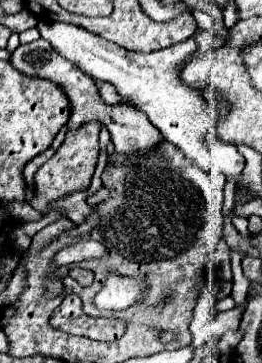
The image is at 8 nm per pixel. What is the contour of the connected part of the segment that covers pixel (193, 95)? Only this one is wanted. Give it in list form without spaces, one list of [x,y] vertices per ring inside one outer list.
[[[38,23],[42,39],[46,39],[58,53],[66,59],[76,63],[84,73],[94,77],[96,81],[112,83],[122,95],[132,99],[132,105],[144,111],[150,121],[162,131],[162,135],[176,145],[188,161],[198,165],[206,173],[224,173],[224,177],[236,179],[244,169],[244,157],[240,151],[230,145],[222,143],[220,139],[212,139],[214,133],[214,113],[206,107],[202,95],[186,87],[178,77],[178,65],[196,51],[196,41],[186,39],[166,49],[138,53],[126,51],[116,43],[110,43],[82,27],[70,23]]]

